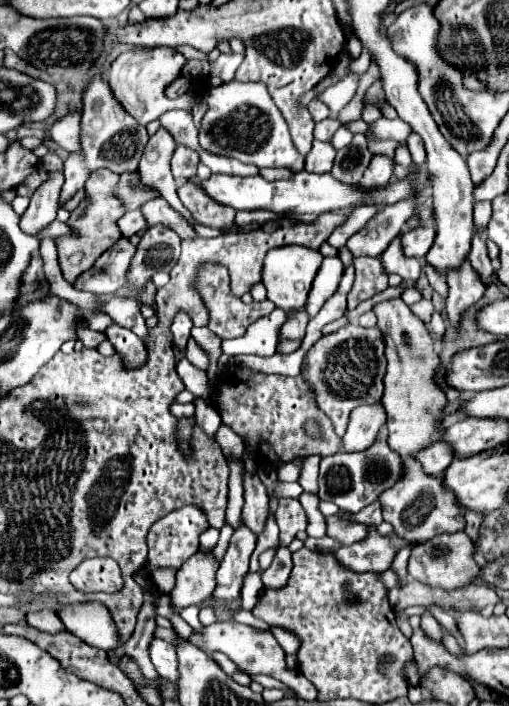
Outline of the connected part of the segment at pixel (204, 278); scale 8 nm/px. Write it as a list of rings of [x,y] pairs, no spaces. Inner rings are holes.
[[[205,263],[200,267],[196,287],[198,287],[198,292],[202,293],[204,301],[208,303],[206,305],[209,311],[208,328],[222,340],[234,339],[244,335],[244,331],[246,331],[246,327],[250,323],[254,323],[262,315],[268,315],[274,309],[274,305],[270,301],[244,305],[238,297],[230,295],[230,277],[228,277],[228,271],[226,271],[226,267],[222,267],[222,265],[217,263]],[[214,267],[218,267],[218,269],[214,269]]]

